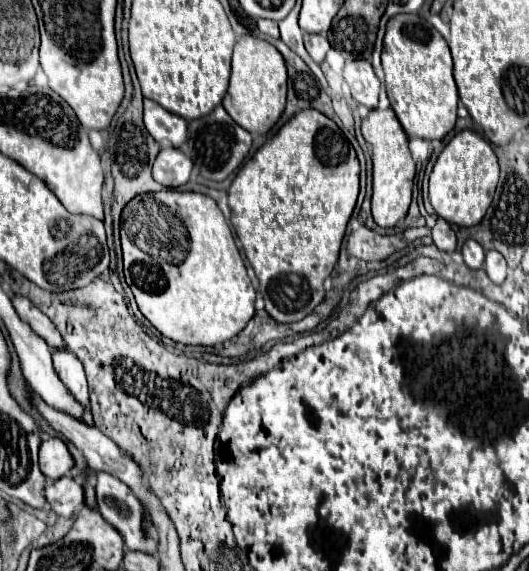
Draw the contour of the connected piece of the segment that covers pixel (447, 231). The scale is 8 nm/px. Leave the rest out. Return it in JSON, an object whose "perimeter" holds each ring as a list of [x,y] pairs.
{"perimeter":[[[438,219],[438,223],[432,227],[432,239],[442,253],[452,253],[456,249],[456,235],[444,219]]]}

